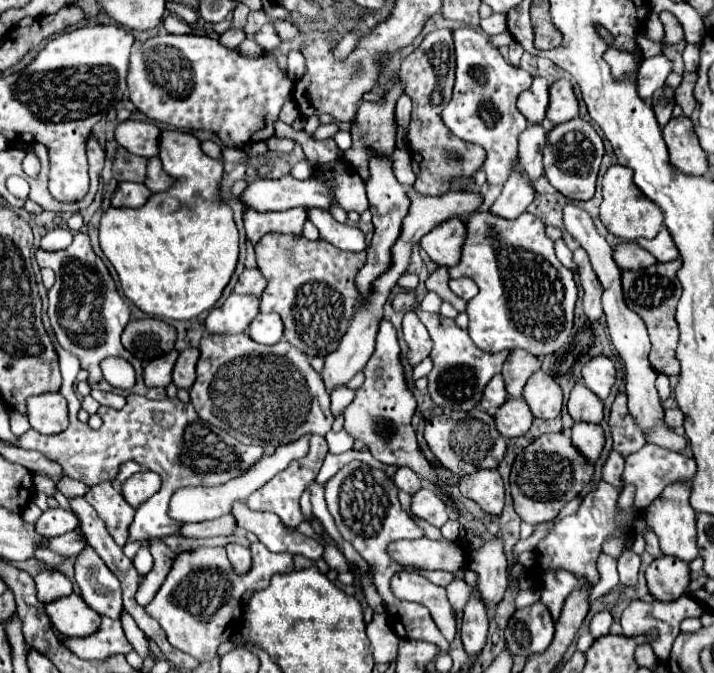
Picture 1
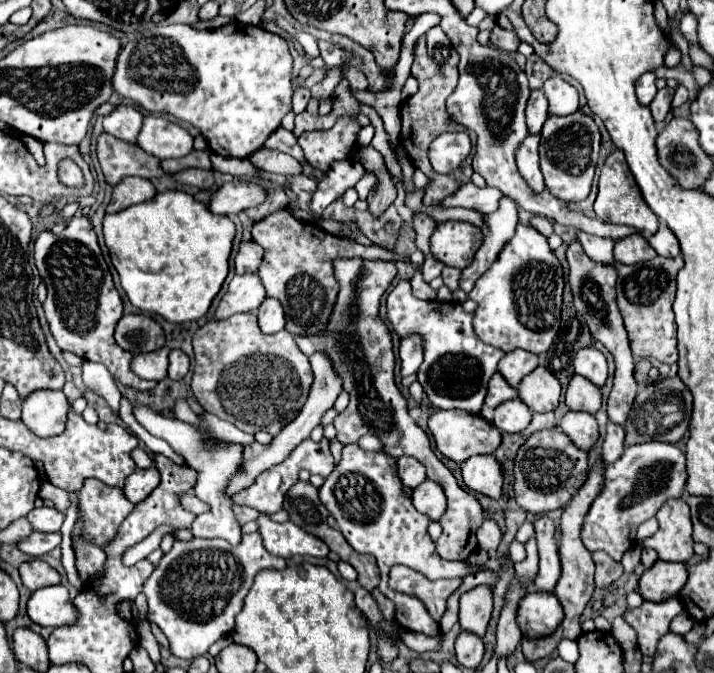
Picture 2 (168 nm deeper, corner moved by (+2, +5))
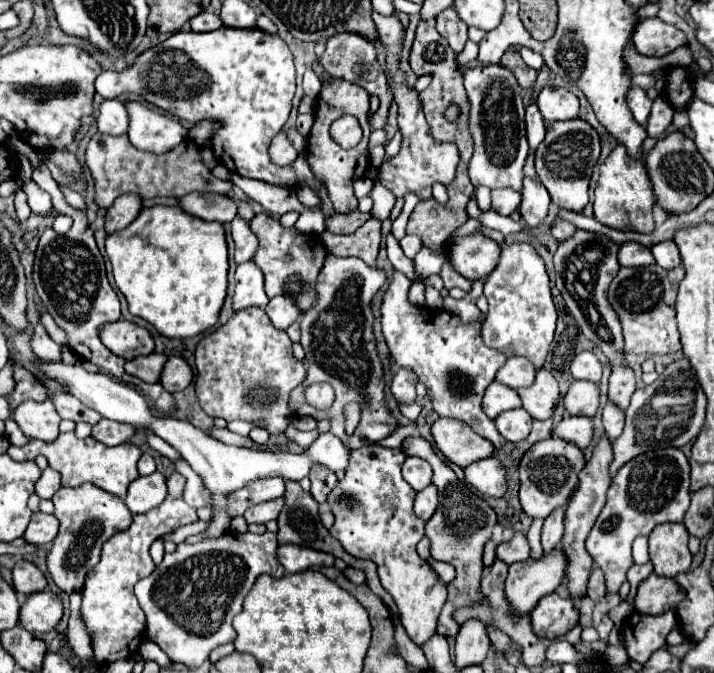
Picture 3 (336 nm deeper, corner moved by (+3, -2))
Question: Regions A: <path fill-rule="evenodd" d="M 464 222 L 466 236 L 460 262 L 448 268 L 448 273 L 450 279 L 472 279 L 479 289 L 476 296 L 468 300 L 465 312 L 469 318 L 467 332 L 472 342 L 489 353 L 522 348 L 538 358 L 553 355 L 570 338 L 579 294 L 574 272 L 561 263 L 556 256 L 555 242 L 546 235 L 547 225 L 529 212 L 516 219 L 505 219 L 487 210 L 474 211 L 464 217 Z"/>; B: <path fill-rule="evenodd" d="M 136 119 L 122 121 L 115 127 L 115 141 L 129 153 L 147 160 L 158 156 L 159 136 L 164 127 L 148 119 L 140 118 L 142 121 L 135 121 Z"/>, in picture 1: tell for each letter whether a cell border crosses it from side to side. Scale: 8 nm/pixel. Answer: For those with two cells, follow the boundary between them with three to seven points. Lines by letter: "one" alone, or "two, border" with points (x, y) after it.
A: one
B: one

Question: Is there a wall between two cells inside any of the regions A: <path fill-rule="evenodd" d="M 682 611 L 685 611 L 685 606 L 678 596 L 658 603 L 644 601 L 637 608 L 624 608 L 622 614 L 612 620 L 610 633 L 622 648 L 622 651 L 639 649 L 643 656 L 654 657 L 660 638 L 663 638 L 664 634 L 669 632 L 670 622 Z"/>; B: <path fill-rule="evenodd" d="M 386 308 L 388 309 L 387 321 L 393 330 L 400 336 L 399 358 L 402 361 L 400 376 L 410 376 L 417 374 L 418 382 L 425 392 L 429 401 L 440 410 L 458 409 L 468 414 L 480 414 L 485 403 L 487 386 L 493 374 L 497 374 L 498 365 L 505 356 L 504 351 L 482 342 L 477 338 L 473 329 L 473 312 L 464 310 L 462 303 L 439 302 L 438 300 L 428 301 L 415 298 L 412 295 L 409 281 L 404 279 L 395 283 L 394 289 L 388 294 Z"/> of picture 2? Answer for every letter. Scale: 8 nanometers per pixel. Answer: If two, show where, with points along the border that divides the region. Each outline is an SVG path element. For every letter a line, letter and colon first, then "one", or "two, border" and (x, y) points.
A: two, border (622, 614), (623, 619), (635, 632), (637, 648)
B: two, border (401, 339), (409, 335), (416, 335), (421, 340), (422, 363), (417, 373)

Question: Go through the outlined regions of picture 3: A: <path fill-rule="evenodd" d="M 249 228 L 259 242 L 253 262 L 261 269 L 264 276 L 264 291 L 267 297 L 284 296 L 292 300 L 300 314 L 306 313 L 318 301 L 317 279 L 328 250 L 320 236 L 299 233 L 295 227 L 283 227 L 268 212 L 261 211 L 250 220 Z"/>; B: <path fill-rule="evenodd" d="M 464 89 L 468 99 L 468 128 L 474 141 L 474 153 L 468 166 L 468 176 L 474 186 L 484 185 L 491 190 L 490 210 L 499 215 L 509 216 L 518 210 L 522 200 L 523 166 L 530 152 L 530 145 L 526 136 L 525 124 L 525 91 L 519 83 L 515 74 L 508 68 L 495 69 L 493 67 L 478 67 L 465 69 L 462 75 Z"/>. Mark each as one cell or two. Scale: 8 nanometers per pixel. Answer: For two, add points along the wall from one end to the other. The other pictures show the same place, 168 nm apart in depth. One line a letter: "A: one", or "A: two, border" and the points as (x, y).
A: one
B: two, border (491, 190), (507, 187), (519, 192)

